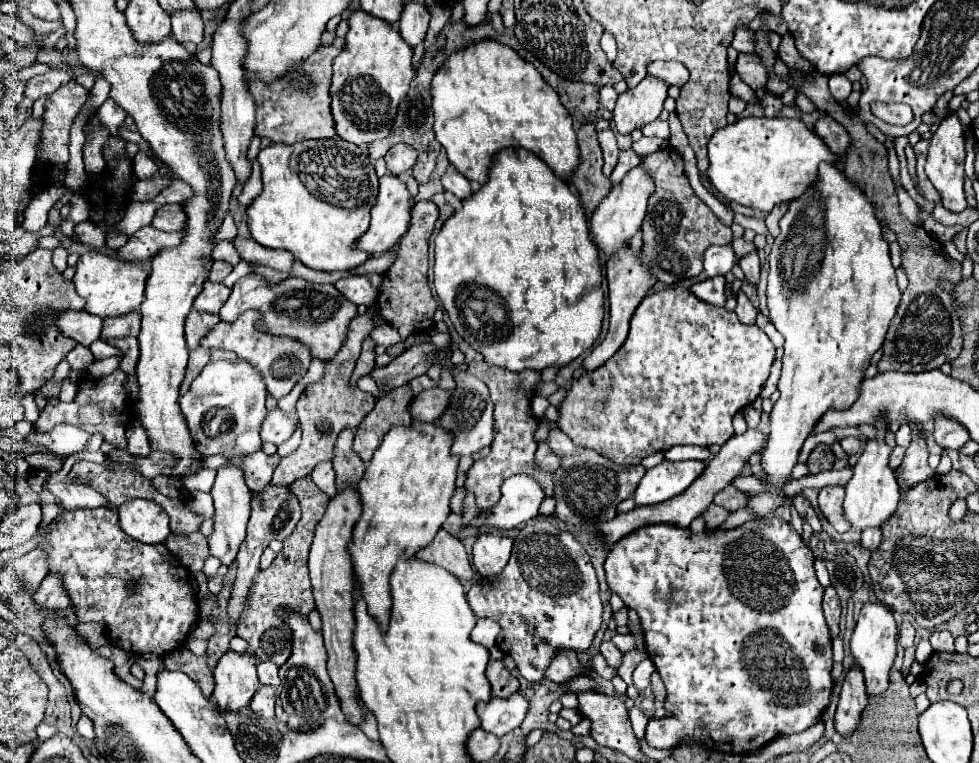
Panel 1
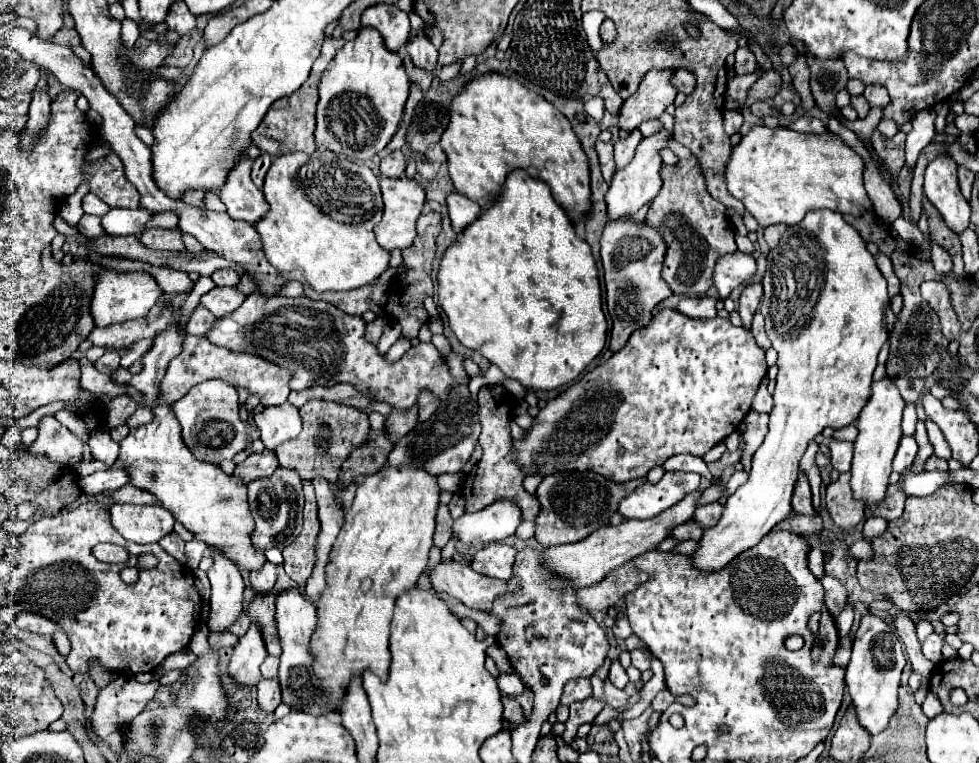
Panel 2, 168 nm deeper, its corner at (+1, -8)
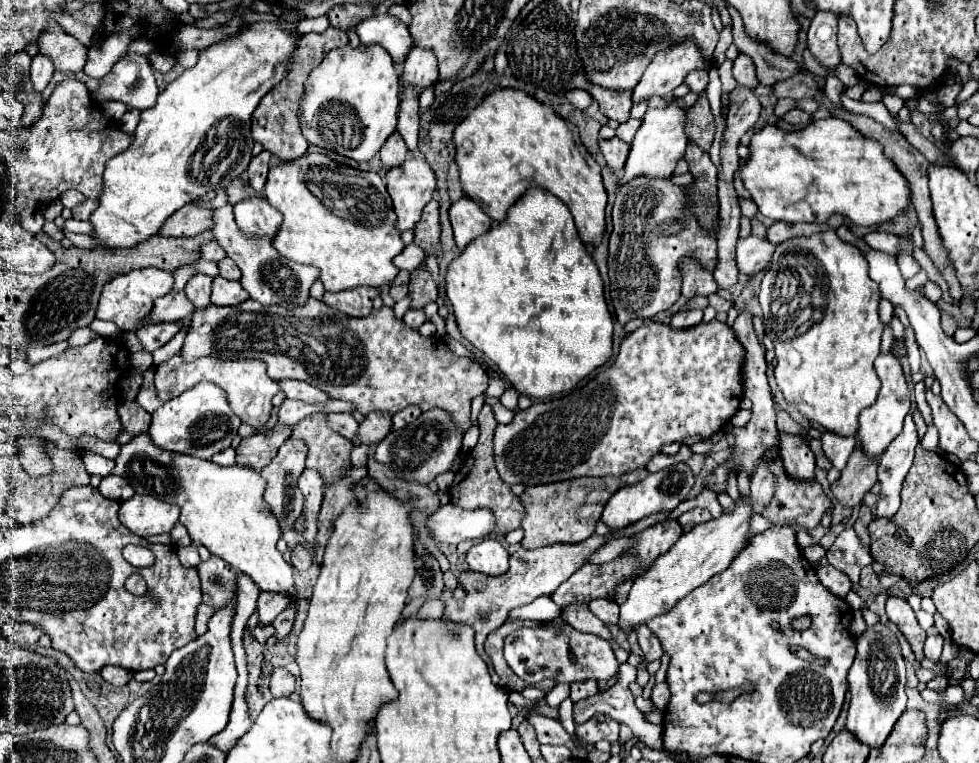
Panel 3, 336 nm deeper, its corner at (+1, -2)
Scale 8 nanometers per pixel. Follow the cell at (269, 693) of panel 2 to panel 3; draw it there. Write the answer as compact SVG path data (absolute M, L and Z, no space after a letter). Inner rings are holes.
M285 667L275 669L271 675L271 693L273 697L289 697L295 691L297 679L291 671L287 671Z

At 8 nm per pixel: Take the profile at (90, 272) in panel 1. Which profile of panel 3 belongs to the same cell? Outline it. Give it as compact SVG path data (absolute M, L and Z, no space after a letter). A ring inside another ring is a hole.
M135 269L127 275L117 275L111 279L101 293L97 319L113 321L121 331L137 331L143 321L151 315L151 307L157 297L167 295L173 289L173 275L163 269Z

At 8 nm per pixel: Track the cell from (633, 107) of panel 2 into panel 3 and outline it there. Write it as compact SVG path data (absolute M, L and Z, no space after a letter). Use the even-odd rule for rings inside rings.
M691 37L665 51L657 51L641 81L633 89L633 101L639 103L641 99L649 99L651 95L671 97L673 89L683 83L689 71L697 67L705 69L707 65L707 59L701 55L699 45Z

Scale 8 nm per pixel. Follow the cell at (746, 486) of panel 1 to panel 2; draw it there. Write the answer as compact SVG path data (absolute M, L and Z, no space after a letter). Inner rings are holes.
M719 483L716 486L711 486L702 493L699 501L697 501L697 507L716 502L721 496L727 497L724 485Z

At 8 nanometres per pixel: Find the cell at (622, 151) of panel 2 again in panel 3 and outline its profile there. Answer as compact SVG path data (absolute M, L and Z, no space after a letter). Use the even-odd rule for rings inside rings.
M629 119L629 121L625 121L623 125L617 127L617 137L627 141L627 143L631 143L631 139L635 137L639 127L641 127L641 119Z

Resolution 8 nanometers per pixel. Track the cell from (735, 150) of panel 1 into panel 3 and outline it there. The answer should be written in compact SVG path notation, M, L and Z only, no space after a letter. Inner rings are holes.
M819 119L803 131L783 131L775 125L767 125L753 135L749 151L749 161L739 167L743 183L759 211L775 221L827 223L833 213L839 213L861 227L871 227L903 215L911 203L909 183L895 163L883 153L883 145L867 139L843 119Z

